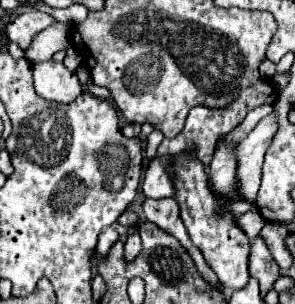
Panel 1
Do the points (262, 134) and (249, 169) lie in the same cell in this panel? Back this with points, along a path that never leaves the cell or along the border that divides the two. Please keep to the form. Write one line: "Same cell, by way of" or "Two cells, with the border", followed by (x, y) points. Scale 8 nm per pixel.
Same cell, by way of (256, 152)

